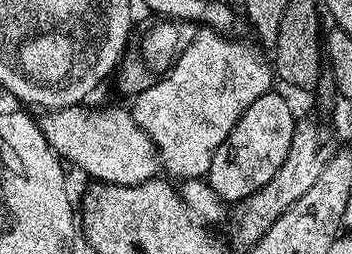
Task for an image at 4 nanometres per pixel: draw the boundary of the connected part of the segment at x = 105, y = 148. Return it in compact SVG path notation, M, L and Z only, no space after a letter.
M55 108L41 117L40 127L48 146L67 165L75 164L82 172L94 176L95 181L105 184L143 184L159 175L158 151L136 126L134 113L126 108Z

